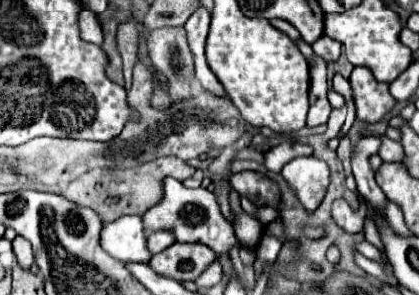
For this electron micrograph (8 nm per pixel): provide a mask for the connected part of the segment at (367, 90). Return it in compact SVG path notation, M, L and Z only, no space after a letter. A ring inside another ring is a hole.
M355 67L349 77L349 83L353 89L357 119L369 125L379 123L397 103L389 93L389 85L375 81L367 67Z

